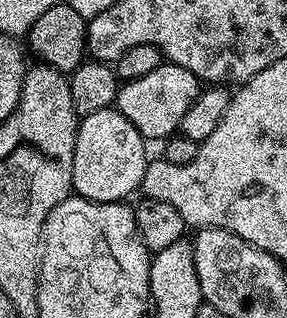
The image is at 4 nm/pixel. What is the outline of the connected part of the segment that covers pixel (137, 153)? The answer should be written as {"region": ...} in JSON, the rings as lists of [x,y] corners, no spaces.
{"region":[[[116,107],[95,110],[95,114],[80,117],[73,151],[73,192],[91,202],[118,202],[128,201],[132,192],[136,193],[143,182],[147,155],[145,156],[147,141],[145,137],[123,118],[123,114]]]}

